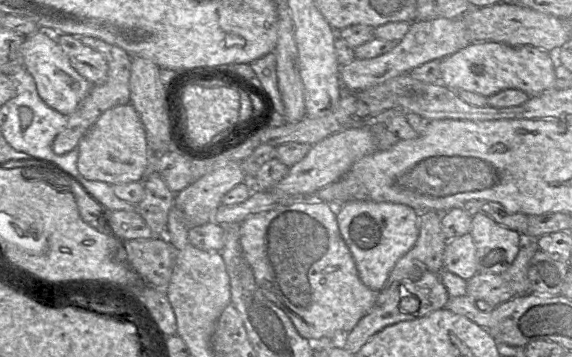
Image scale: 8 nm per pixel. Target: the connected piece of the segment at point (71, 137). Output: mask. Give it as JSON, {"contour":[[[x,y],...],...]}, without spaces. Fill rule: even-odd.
{"contour":[[[75,36],[86,46],[98,51],[105,58],[108,65],[106,80],[101,84],[92,84],[87,95],[82,99],[74,112],[67,116],[67,125],[54,138],[52,150],[57,155],[63,155],[77,148],[80,140],[92,127],[99,116],[107,109],[118,105],[130,103],[129,79],[131,70],[131,57],[122,48],[109,44],[101,39],[90,36]]]}

